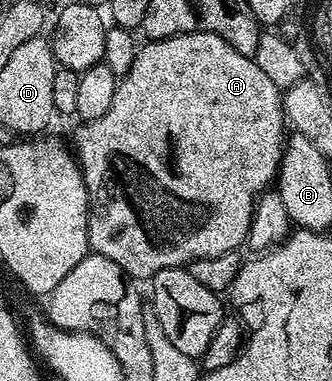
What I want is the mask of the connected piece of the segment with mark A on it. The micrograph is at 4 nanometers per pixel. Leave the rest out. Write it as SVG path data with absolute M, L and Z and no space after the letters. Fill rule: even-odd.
M194 32L177 34L173 38L146 41L138 49L135 60L126 74L120 75L111 108L90 122L82 121L77 130L75 157L81 164L81 175L89 197L89 249L92 253L115 260L130 279L152 279L160 270L188 267L190 262L211 256L223 256L223 252L240 251L252 224L253 209L257 198L274 185L281 163L281 151L285 149L287 123L281 103L283 91L260 70L252 58L235 52L227 40L218 34Z

